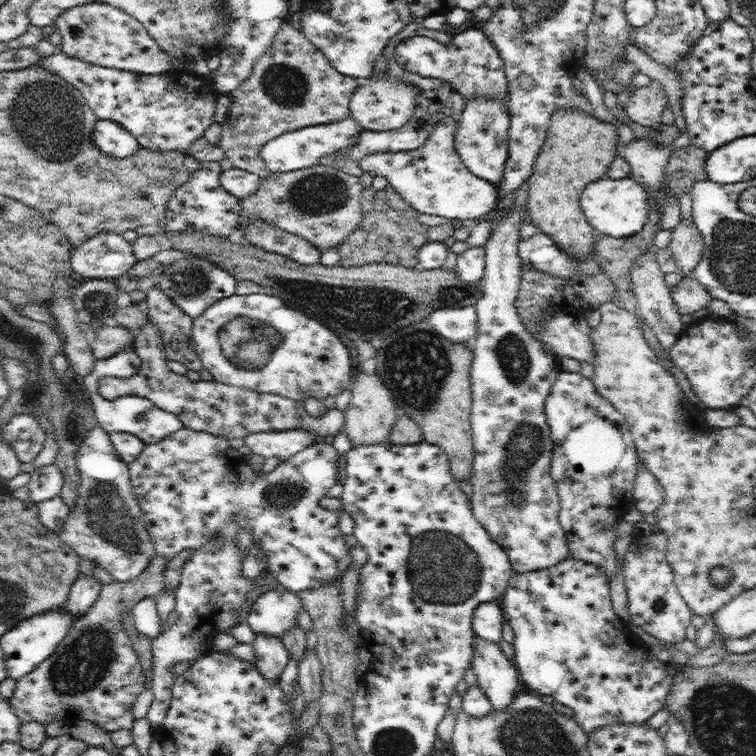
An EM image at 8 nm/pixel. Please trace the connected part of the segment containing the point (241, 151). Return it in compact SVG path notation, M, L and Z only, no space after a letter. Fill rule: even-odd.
M284 21L280 31L274 35L270 46L254 61L252 73L240 83L240 87L228 93L230 96L229 110L227 120L221 124L222 134L220 134L219 148L226 155L226 158L234 164L235 168L252 172L260 179L271 178L274 173L270 173L264 160L260 158L260 148L286 132L345 120L350 116L350 97L358 85L360 83L357 79L340 74L324 56L324 52L318 50L302 34L302 31L292 27L288 21Z

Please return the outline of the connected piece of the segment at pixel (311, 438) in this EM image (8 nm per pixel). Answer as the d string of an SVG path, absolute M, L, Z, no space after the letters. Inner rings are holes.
M304 428L278 431L274 434L252 433L244 437L245 445L250 448L251 454L262 458L278 458L286 462L288 458L303 451L316 442L317 434Z

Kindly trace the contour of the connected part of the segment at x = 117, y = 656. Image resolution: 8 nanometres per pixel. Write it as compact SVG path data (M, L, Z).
M164 556L154 557L152 564L134 580L128 583L114 580L104 585L99 598L84 616L78 618L55 652L17 680L9 703L21 725L35 721L46 726L57 721L70 728L85 720L108 733L133 728L136 719L132 709L136 697L149 687L149 681L142 674L139 657L121 626L121 618L123 612L132 611L142 600L163 592L164 569L168 567L168 561Z

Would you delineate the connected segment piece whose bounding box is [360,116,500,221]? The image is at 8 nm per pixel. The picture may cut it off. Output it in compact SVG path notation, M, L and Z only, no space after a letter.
M446 116L419 148L369 155L360 160L360 167L374 177L385 177L390 187L420 213L436 214L453 221L478 219L496 208L500 186L475 176L462 162L453 144L456 126L454 118Z

